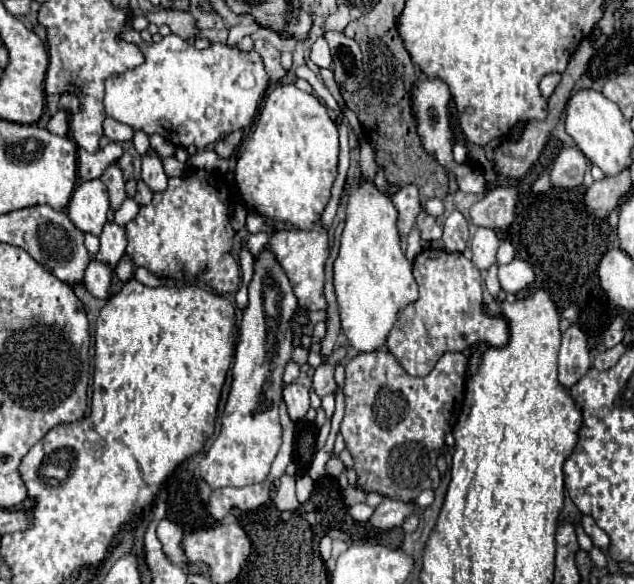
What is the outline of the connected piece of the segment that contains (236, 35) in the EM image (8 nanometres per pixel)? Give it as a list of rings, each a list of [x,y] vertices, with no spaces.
[[[253,22],[249,25],[237,25],[235,29],[229,29],[229,37],[227,37],[227,45],[237,45],[245,35],[252,35],[261,27]]]

